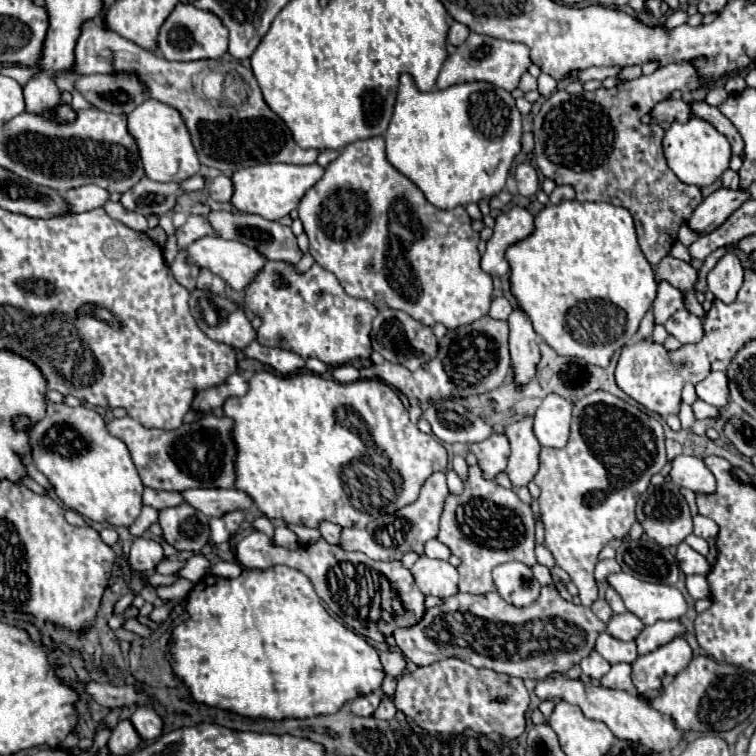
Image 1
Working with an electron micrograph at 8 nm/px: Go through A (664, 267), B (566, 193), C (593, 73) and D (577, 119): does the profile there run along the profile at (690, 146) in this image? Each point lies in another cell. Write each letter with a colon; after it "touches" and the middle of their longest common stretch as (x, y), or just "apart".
A: apart
B: apart
C: apart
D: touches (671, 169)

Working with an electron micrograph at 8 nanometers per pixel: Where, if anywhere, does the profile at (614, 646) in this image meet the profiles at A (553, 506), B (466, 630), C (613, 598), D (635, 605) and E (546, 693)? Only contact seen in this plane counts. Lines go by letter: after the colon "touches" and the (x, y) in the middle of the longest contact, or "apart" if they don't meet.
A: apart
B: touches (597, 637)
C: apart
D: apart
E: apart

